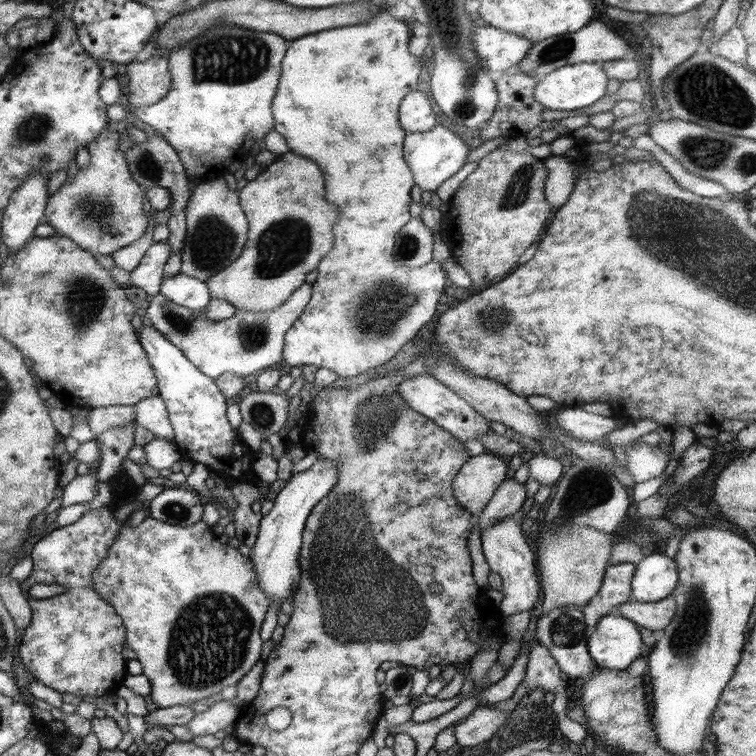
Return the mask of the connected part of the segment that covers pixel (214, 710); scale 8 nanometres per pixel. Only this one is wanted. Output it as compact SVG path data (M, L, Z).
M229 700L215 702L205 712L195 714L193 719L185 724L195 736L216 734L228 726L235 726L240 717L240 708Z

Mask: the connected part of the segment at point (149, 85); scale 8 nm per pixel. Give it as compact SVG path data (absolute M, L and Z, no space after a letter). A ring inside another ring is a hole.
M158 54L144 62L132 61L127 64L128 104L130 110L137 110L161 101L171 87L172 77L169 60Z

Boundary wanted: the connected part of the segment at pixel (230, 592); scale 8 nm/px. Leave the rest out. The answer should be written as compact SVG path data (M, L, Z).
M147 517L138 526L123 523L104 560L92 573L91 588L116 610L126 626L126 643L136 652L142 675L151 682L157 708L204 702L226 686L237 685L261 660L260 631L269 606L267 594L257 583L250 556L222 544L212 527L198 521L189 527L172 526Z

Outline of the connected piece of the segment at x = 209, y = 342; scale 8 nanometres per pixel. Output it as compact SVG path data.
M304 283L282 306L268 312L240 310L232 318L214 322L204 314L195 317L190 310L170 302L158 293L150 298L146 314L154 328L176 346L192 365L209 378L216 379L224 372L245 378L260 373L283 360L286 331L298 320L311 299L313 284Z

